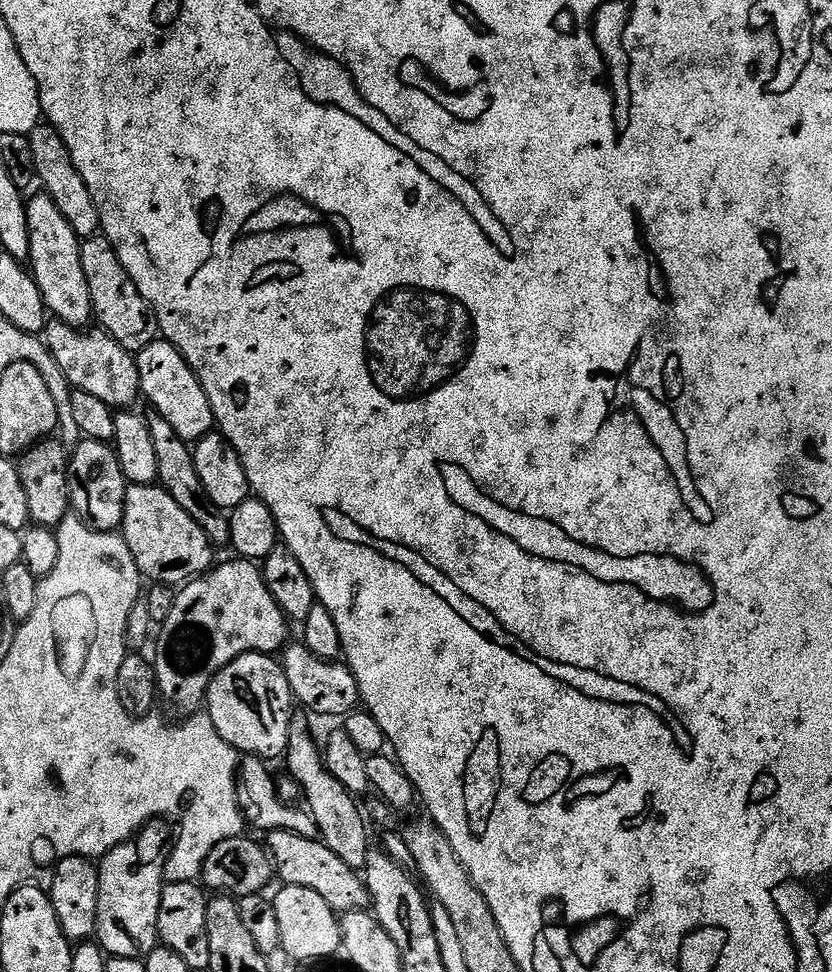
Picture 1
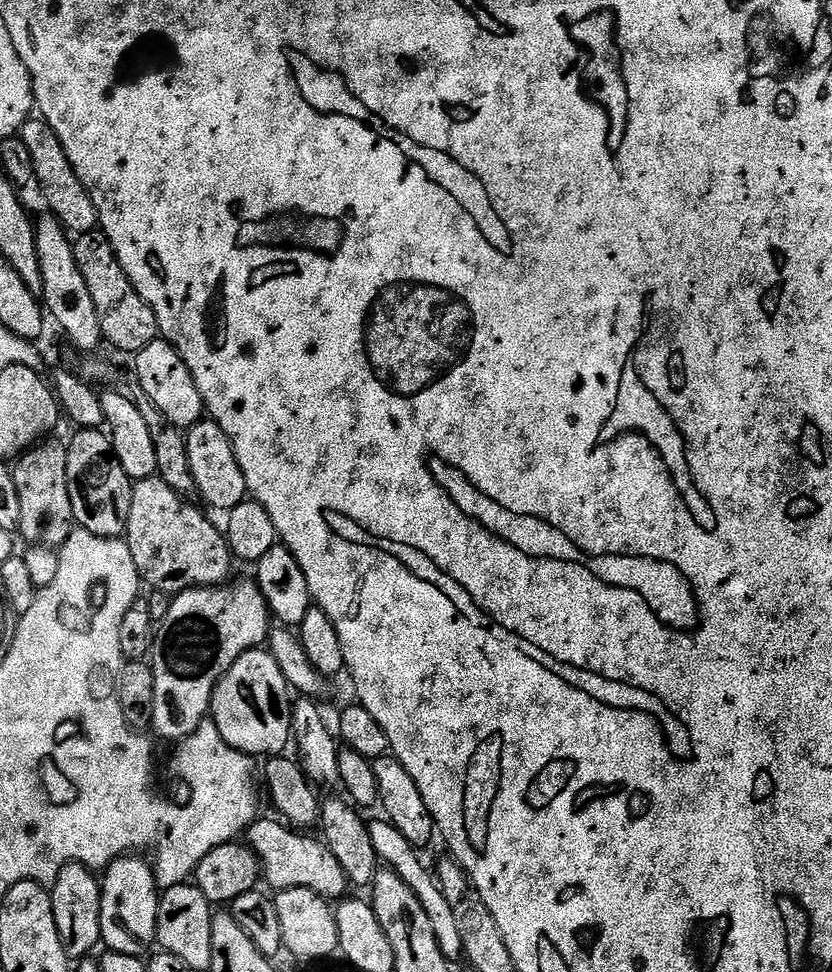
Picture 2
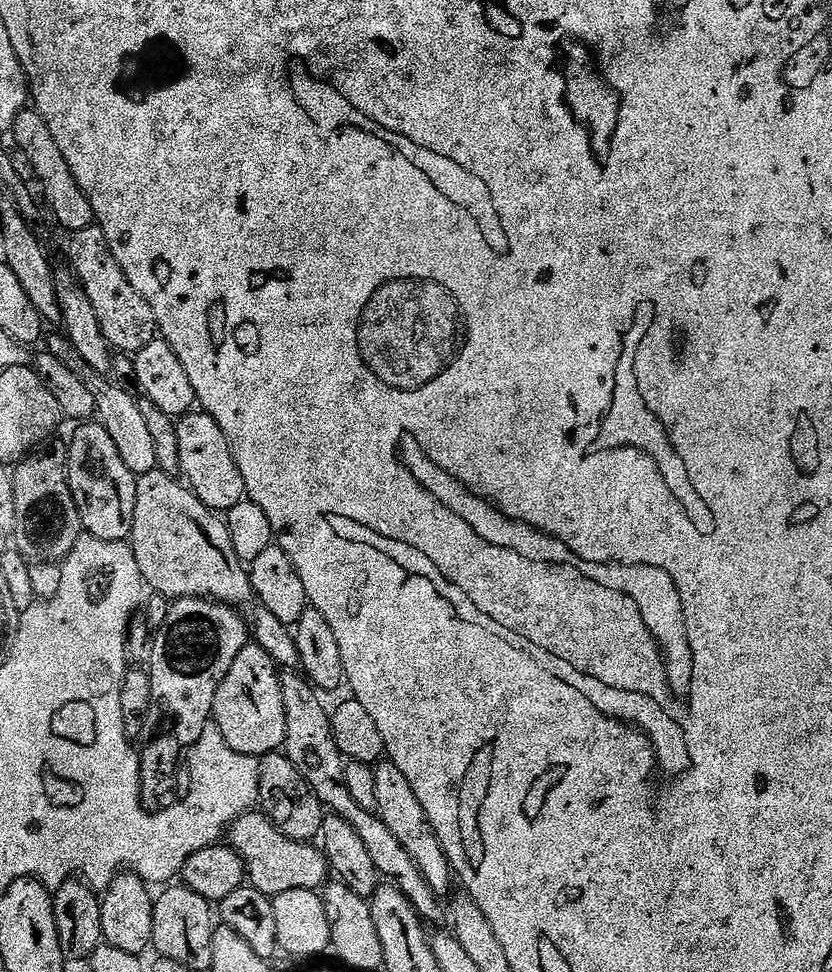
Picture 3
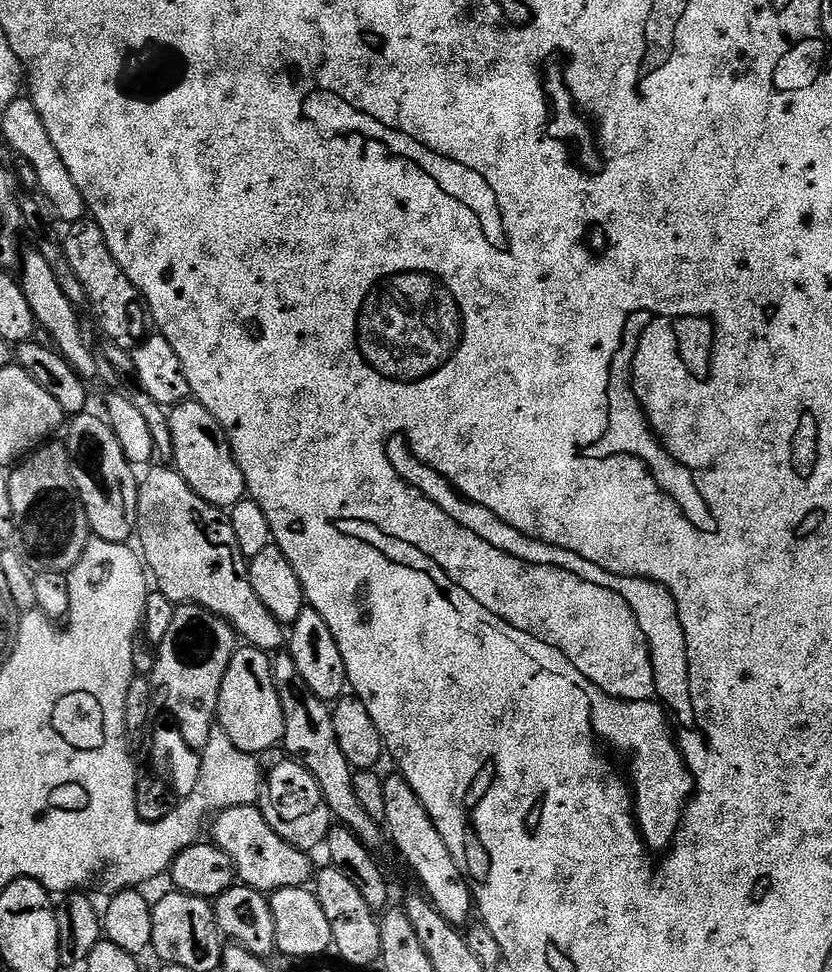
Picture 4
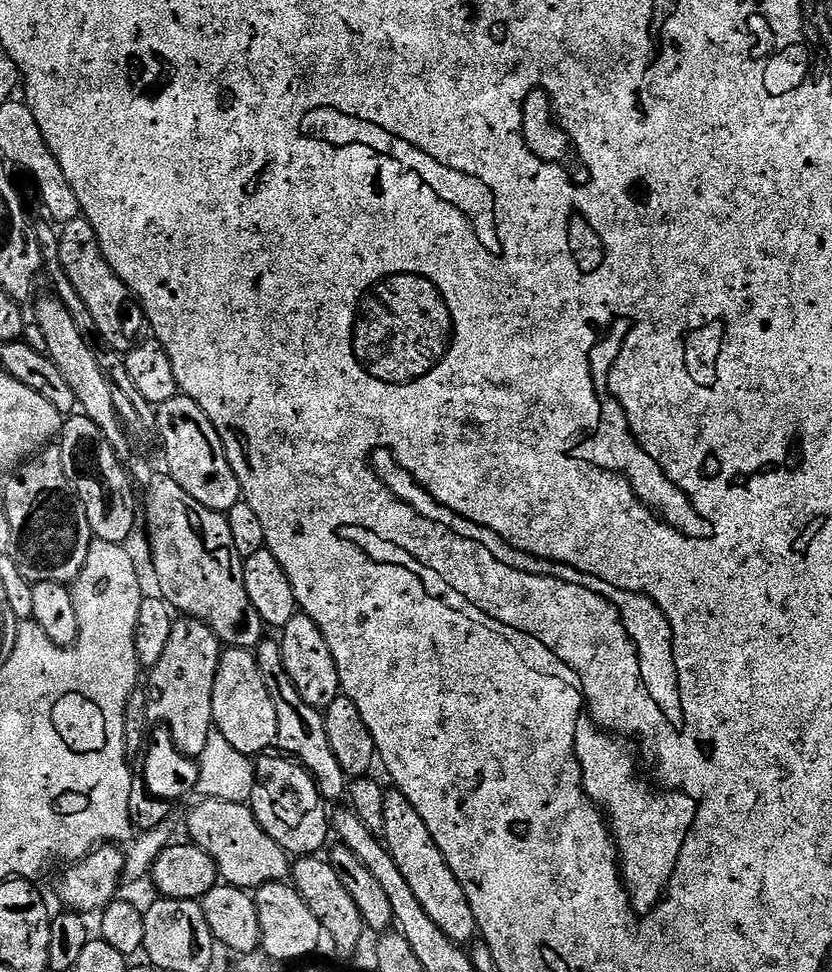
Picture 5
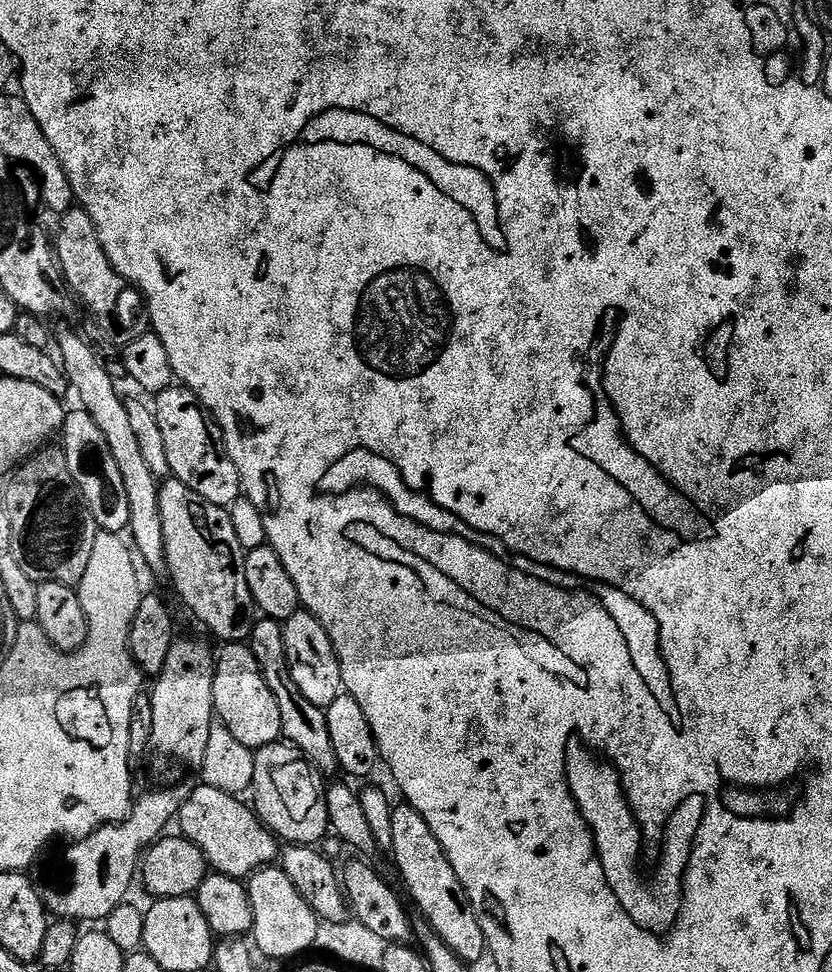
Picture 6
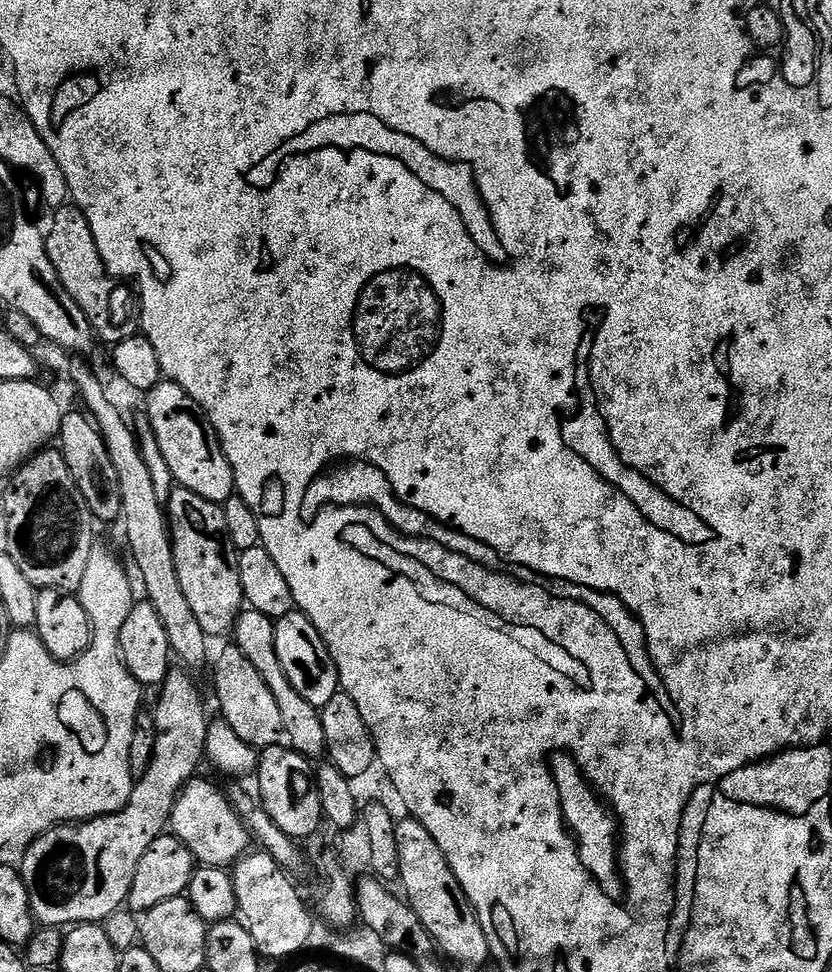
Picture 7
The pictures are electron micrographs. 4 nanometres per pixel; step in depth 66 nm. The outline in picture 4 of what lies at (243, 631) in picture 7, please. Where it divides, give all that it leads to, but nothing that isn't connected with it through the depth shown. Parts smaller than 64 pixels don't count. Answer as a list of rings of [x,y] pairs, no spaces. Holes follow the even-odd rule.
[[[281,650],[275,653],[271,662],[274,686],[278,690],[284,715],[283,751],[313,776],[331,815],[343,827],[352,831],[362,843],[367,844],[369,849],[377,850],[376,848],[386,844],[386,832],[381,821],[370,818],[370,814],[362,810],[362,802],[358,802],[358,794],[354,794],[354,769],[342,754],[338,738],[335,737],[332,708],[317,698],[310,686],[306,686],[306,678],[298,674],[298,666],[294,666],[291,651]]]

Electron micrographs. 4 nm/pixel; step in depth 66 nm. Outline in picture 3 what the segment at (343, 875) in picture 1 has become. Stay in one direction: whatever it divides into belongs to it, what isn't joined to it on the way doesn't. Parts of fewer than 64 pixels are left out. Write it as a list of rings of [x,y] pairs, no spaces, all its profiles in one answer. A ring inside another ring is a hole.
[[[260,810],[247,812],[237,818],[226,836],[231,848],[244,860],[247,883],[270,898],[286,894],[286,890],[320,890],[329,879],[330,869],[323,851],[315,843],[291,840]]]

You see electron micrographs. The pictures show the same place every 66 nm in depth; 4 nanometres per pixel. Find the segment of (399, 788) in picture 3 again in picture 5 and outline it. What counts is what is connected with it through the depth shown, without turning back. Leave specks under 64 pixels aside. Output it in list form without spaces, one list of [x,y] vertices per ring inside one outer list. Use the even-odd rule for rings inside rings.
[[[395,786],[389,787],[384,797],[386,822],[382,839],[388,845],[388,853],[394,858],[398,870],[402,870],[410,890],[414,890],[426,914],[430,914],[430,918],[451,940],[461,946],[467,945],[473,939],[471,936],[477,935],[478,929],[474,910],[470,910],[470,902],[466,898],[466,890],[462,890],[462,882],[458,882],[454,870],[450,870],[442,850],[438,850],[430,830],[426,830],[426,822],[422,822],[418,810],[410,806],[410,798],[406,798],[406,794],[399,792]]]

